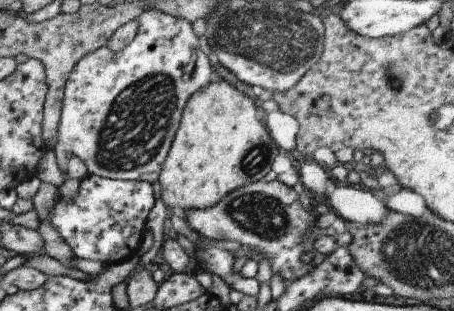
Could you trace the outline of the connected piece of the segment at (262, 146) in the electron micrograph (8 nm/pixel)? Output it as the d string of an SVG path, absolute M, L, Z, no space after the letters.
M223 78L191 97L160 181L163 201L171 214L176 213L181 217L191 209L213 209L229 193L261 181L269 175L273 161L279 155L279 146L271 141L271 130L267 129L267 125L259 119L257 113L259 111L255 99L245 95L241 89L237 89Z

